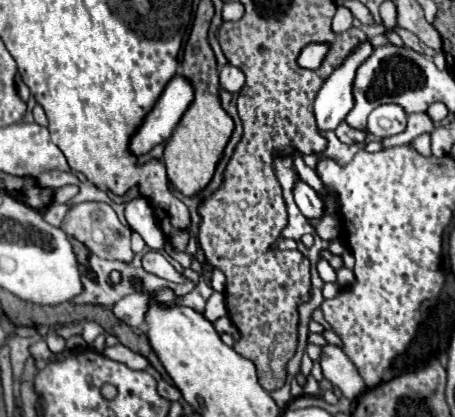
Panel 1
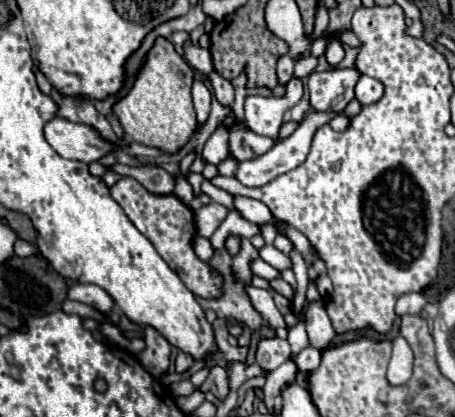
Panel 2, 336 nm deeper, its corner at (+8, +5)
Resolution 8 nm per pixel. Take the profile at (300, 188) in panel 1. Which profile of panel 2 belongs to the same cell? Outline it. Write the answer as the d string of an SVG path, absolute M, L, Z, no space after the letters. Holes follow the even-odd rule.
M292 77L282 97L248 97L244 105L246 125L258 135L278 139L282 115L302 99L302 93L302 81L298 77Z

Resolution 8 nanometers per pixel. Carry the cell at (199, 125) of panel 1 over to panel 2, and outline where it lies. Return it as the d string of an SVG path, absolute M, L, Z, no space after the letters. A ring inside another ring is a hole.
M160 37L154 43L152 51L148 53L148 61L142 67L132 91L120 103L114 105L114 113L118 115L126 137L132 137L136 143L156 147L168 155L178 153L188 143L188 137L184 135L192 135L186 131L190 131L192 125L196 125L194 115L192 117L188 115L190 111L194 113L194 109L188 109L192 107L192 97L190 97L192 81L194 81L194 71L188 65L188 61L176 53L174 45L168 39Z

